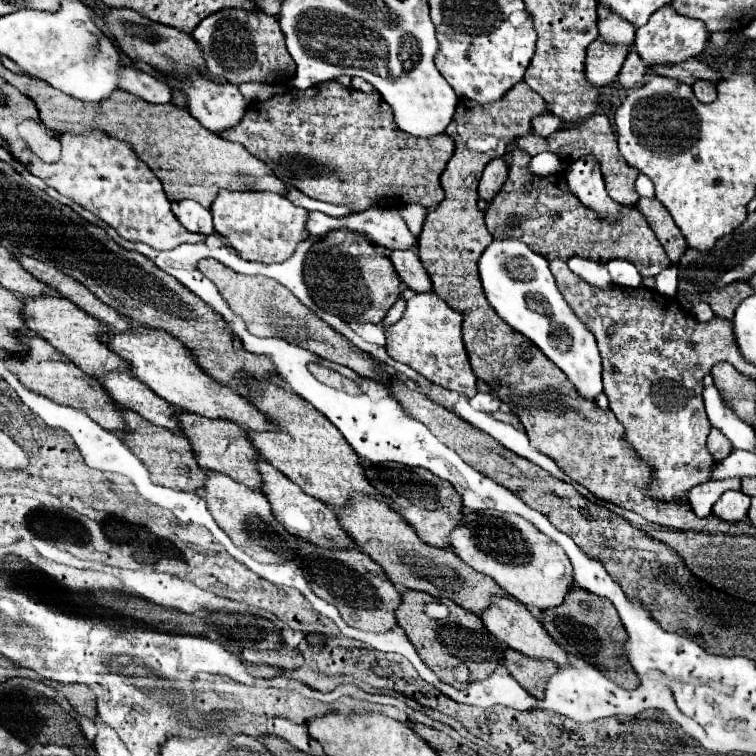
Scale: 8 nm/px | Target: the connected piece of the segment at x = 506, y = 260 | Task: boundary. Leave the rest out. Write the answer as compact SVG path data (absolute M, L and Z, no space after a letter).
M494 240L480 256L480 270L482 264L494 264L492 270L484 270L484 276L480 274L480 280L498 316L532 340L568 376L584 398L594 400L602 392L602 360L598 346L594 334L580 322L560 294L548 260L520 240Z

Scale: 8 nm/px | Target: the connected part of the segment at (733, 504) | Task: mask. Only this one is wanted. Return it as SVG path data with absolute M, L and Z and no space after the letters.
M726 490L714 504L712 514L716 514L726 522L740 522L746 520L748 506L750 506L750 496L746 496L740 490Z

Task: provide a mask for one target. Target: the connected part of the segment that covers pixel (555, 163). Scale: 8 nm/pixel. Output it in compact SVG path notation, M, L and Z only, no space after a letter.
M542 152L542 154L538 154L538 156L534 156L530 160L530 170L534 174L540 174L540 176L544 176L544 174L556 174L562 168L564 166L562 166L560 156L558 154L552 154L552 152Z

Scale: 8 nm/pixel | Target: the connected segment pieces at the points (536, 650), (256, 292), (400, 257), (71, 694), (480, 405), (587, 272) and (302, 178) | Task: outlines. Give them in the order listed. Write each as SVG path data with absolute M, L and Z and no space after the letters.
M496 596L492 598L492 606L480 616L484 626L500 640L504 642L508 648L518 650L530 658L538 658L538 660L552 660L558 666L566 666L568 664L568 654L552 640L552 636L544 630L544 626L526 610L524 604L512 600L512 598L502 598Z
M206 258L200 262L200 272L206 274L220 290L220 294L224 296L224 300L232 306L234 314L240 314L248 326L248 330L256 336L278 336L284 338L300 348L310 350L312 354L336 362L336 364L344 364L348 368L352 368L358 376L364 378L372 378L380 384L390 382L392 374L380 364L376 362L368 352L358 350L356 346L352 346L350 340L346 340L342 334L338 334L332 326L328 326L322 318L318 318L310 308L306 308L288 288L280 286L276 280L272 278L264 278L264 276L244 276L234 272L232 268L224 266L222 262L214 260L214 258Z
M396 250L390 254L390 260L398 272L398 276L402 278L402 282L412 288L414 292L430 292L432 290L432 282L428 272L424 270L422 262L418 260L418 254L414 250Z
M58 684L58 692L62 692L68 698L70 706L80 716L86 716L90 720L96 718L96 696L84 684L68 684L68 686Z
M478 392L478 394L470 400L470 404L472 404L476 410L482 410L482 412L496 412L496 410L500 408L500 400L498 400L496 396L492 396L492 394L482 394L482 392Z
M570 258L568 260L570 270L574 270L582 280L594 284L596 288L612 288L612 280L610 274L606 274L606 266L600 262L590 262L586 258Z
M338 82L308 90L288 90L264 102L252 102L240 124L220 136L242 144L252 156L272 166L272 172L310 198L350 206L356 212L370 206L422 204L428 210L444 200L440 174L454 154L448 134L412 138L396 130L392 110L380 94L360 94Z

